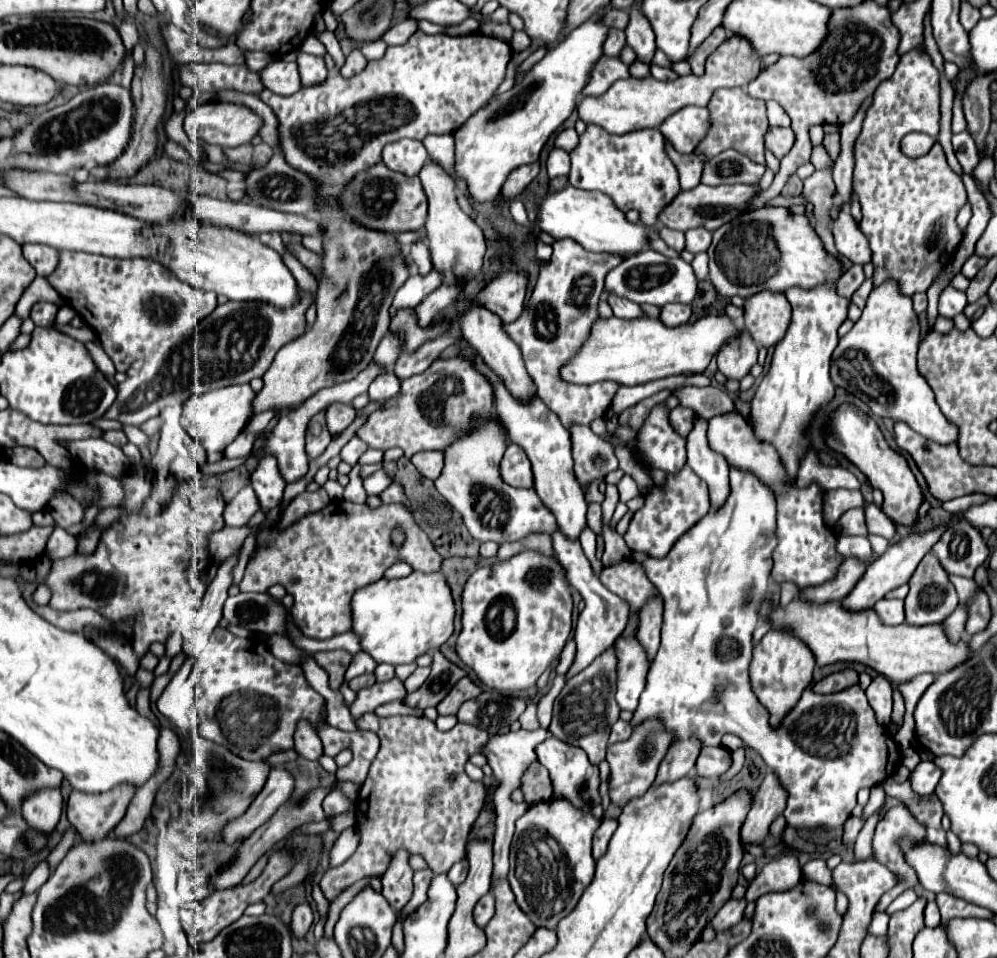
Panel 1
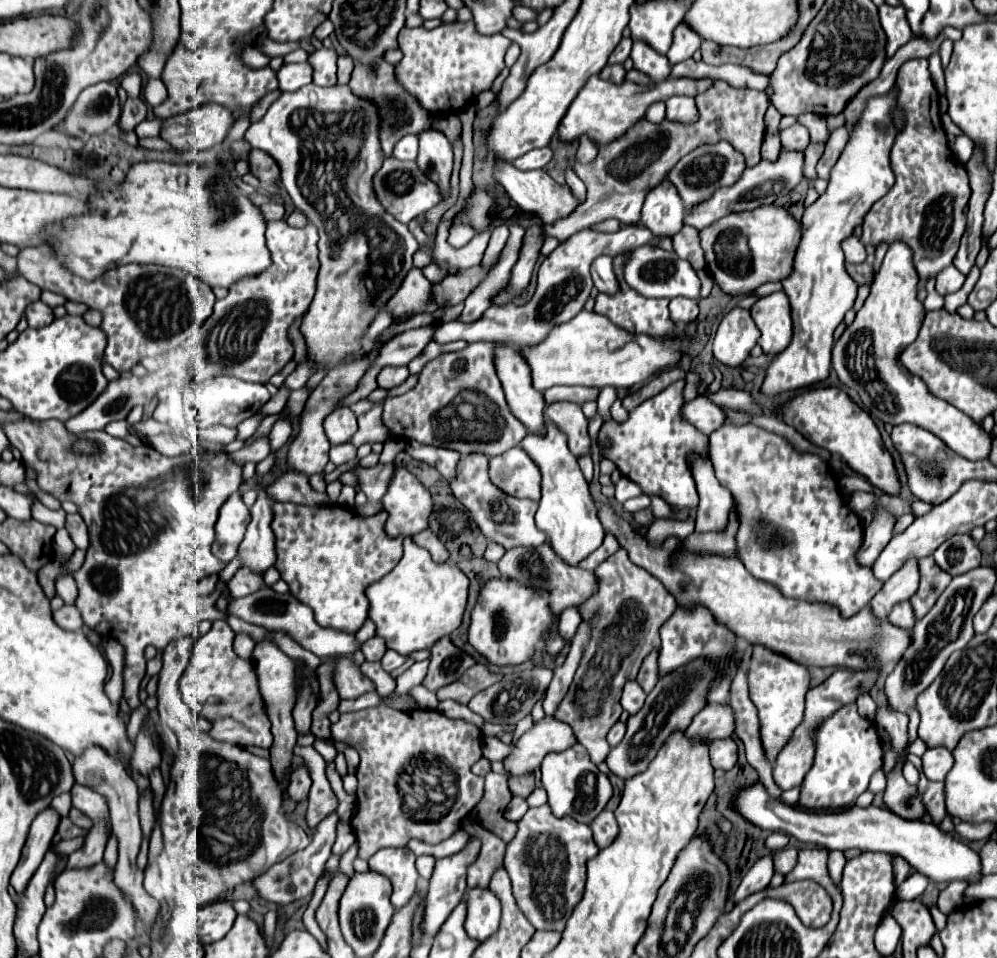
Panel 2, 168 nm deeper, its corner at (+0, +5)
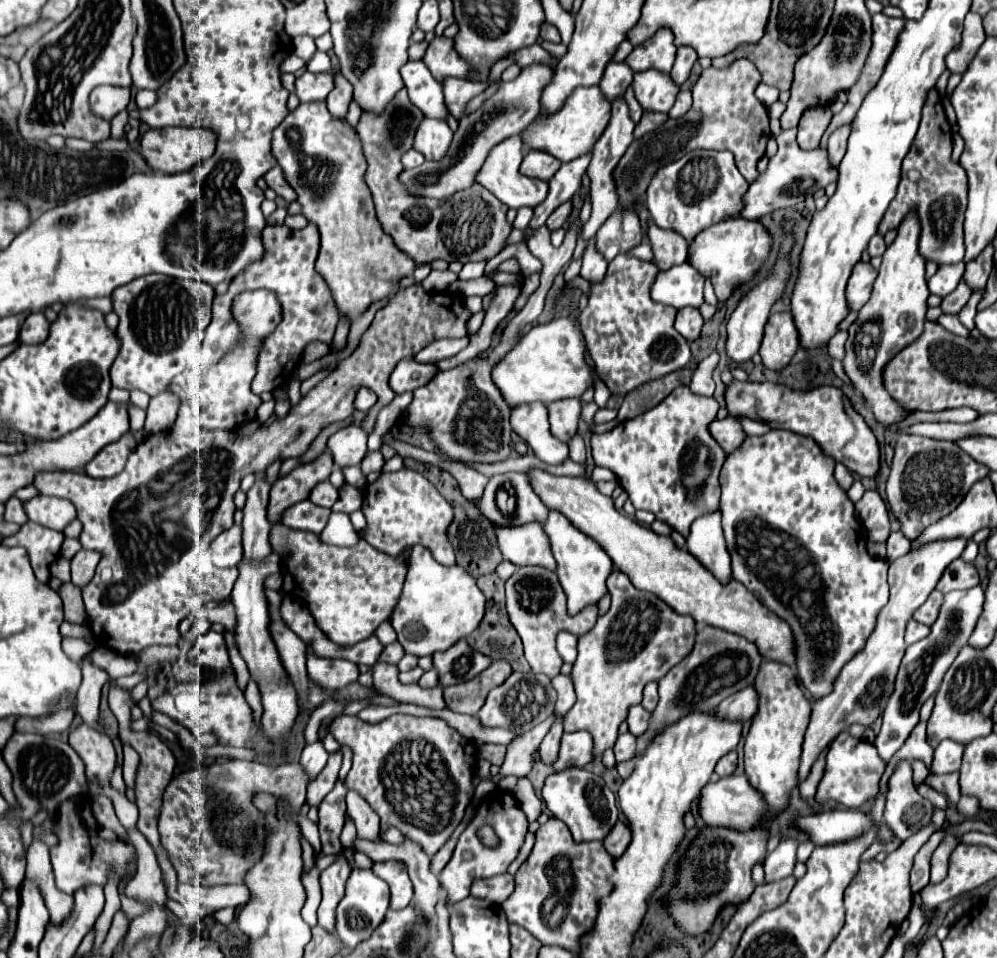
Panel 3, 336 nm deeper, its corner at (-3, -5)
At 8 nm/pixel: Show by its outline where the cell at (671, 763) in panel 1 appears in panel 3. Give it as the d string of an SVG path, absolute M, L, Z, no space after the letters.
M747 686L735 694L731 694L729 698L725 698L719 706L717 706L717 716L719 718L729 718L729 720L739 720L745 722L751 716L755 716L757 712L757 690L753 686Z

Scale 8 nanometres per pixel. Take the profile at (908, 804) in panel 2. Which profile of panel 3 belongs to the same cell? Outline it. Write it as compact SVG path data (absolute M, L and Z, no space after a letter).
M907 760L897 764L895 772L889 778L887 804L883 812L883 822L901 842L929 824L933 812L933 804L917 794L911 782L911 774L913 770Z

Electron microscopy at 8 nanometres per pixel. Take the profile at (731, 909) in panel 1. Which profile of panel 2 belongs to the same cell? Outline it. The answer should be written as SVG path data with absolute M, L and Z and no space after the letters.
M764 856L764 858L760 858L760 860L748 870L748 874L742 878L740 886L738 886L736 892L732 894L732 902L736 904L736 902L748 898L750 894L764 890L764 888L768 886L768 882L770 882L772 874L774 874L772 856Z

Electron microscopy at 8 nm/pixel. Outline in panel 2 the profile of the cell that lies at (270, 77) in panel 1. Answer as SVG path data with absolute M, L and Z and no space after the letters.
M308 62L302 64L282 64L282 68L276 72L278 84L282 92L296 92L302 86L312 82L312 66Z

